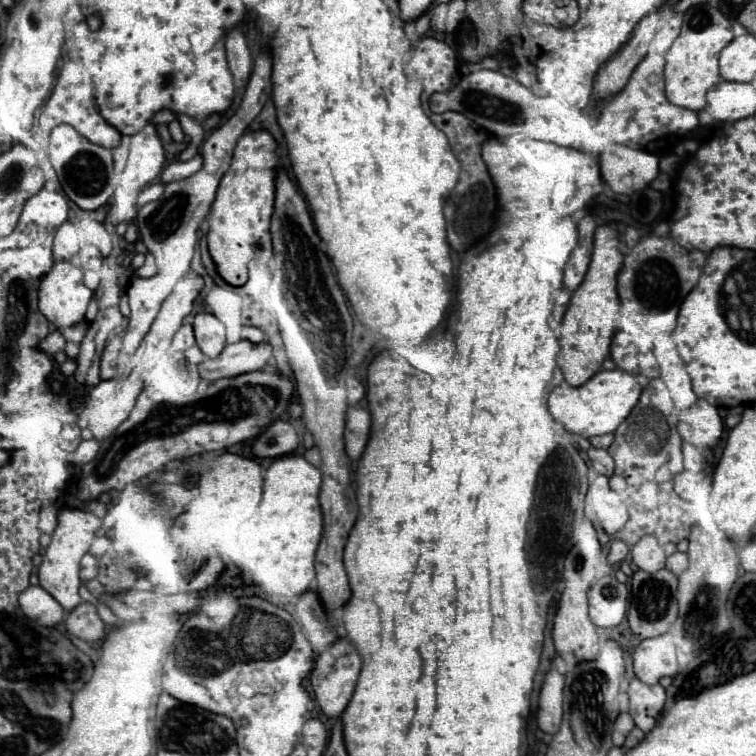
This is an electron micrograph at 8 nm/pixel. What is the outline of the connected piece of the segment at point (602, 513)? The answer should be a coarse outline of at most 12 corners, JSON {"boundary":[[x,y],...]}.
{"boundary":[[607,477],[589,487],[589,499],[609,535],[629,519],[627,505]]}

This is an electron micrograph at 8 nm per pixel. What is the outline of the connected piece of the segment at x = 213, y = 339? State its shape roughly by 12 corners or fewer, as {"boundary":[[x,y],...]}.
{"boundary":[[195,313],[197,347],[217,357],[225,347],[225,325],[211,313]]}

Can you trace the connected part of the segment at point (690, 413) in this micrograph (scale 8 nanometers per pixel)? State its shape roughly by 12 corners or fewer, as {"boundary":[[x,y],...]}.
{"boundary":[[697,399],[679,411],[677,431],[699,449],[723,433],[717,407]]}

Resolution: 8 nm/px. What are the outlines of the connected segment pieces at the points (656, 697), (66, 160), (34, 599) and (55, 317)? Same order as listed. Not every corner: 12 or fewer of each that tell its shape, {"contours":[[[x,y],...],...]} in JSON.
{"contours":[[[633,679],[629,713],[643,733],[665,703],[663,687]],[[71,125],[49,137],[65,195],[83,211],[115,191],[113,155]],[[39,585],[19,595],[29,619],[53,627],[65,617],[63,607]],[[57,259],[39,311],[57,329],[83,321],[93,293],[83,269]]]}

